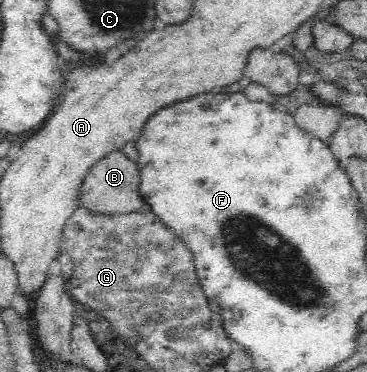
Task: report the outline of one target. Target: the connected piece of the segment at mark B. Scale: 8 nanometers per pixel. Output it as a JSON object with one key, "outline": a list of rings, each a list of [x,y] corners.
{"outline":[[[111,151],[101,157],[85,175],[77,197],[80,205],[93,213],[133,213],[144,204],[140,194],[140,174],[135,161],[122,151]]]}

